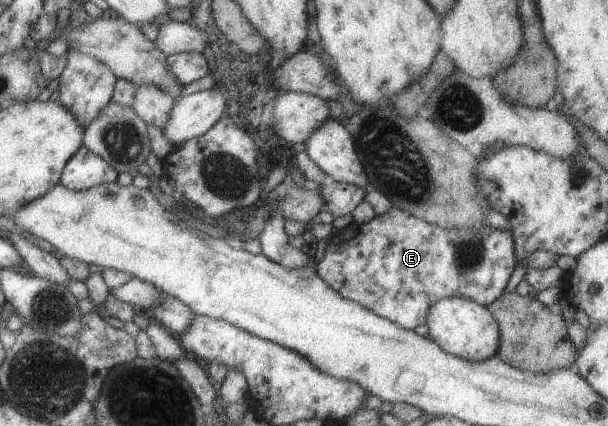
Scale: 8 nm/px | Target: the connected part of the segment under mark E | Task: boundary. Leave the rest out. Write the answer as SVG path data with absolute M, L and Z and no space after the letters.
M391 207L383 215L358 225L352 221L340 230L333 230L326 240L323 260L317 263L316 274L342 298L357 302L376 316L405 329L425 325L429 308L440 299L465 297L487 307L504 292L516 268L514 243L509 232L489 228L441 229Z

